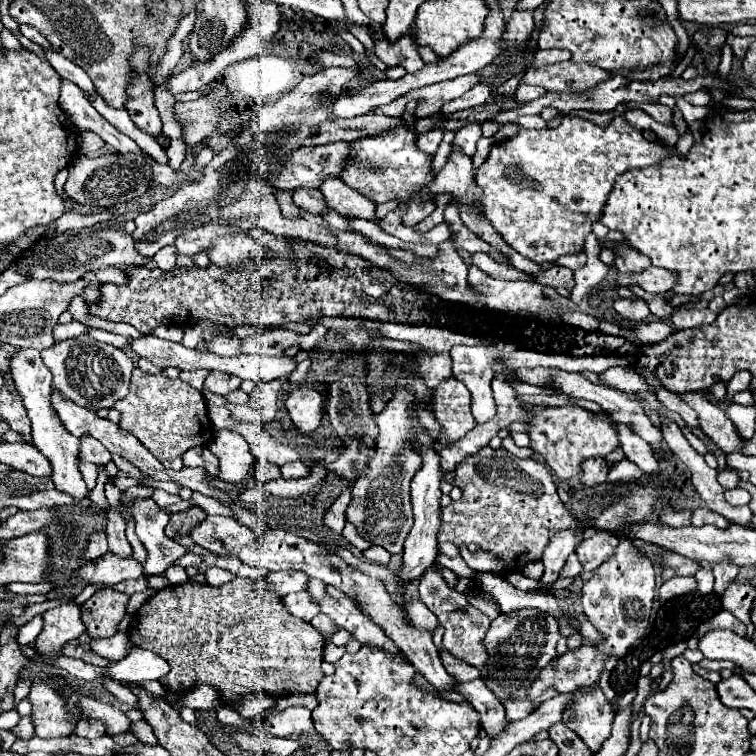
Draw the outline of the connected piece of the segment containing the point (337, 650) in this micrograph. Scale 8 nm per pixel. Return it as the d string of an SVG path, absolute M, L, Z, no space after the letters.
M327 641L324 648L323 660L334 664L345 653L345 647L338 647L334 645L331 641Z

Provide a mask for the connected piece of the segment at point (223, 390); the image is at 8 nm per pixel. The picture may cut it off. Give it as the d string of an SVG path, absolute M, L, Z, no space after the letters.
M209 372L209 376L205 378L205 388L211 390L213 394L227 394L231 390L237 390L241 384L241 378L235 378L235 376L229 376L229 374L223 374L223 372Z

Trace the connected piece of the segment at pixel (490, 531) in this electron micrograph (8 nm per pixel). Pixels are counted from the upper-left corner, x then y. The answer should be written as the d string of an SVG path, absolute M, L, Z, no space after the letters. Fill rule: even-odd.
M483 446L475 454L467 456L463 462L457 464L453 486L461 488L463 496L457 502L453 502L441 510L441 526L439 526L437 542L439 544L453 542L457 546L459 544L465 544L465 546L477 544L479 548L489 550L489 552L497 554L499 558L503 558L511 570L519 570L527 562L541 560L541 550L545 550L545 546L551 540L551 534L555 534L555 530L577 528L575 516L571 514L571 510L567 510L561 504L561 500L557 496L557 486L553 482L551 470L533 458L517 458L503 448L491 450L491 446ZM459 470L469 470L469 472L463 474L463 478L459 480Z

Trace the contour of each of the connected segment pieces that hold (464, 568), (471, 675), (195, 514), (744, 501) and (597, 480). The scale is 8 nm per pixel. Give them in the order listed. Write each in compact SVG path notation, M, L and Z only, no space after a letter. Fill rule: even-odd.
M438 553L436 559L439 560L443 566L453 571L458 577L465 577L471 580L474 579L475 572L467 566L461 556L449 558L441 553Z
M439 648L439 658L441 658L445 670L447 670L457 682L469 682L469 680L475 680L475 678L481 676L475 666L463 662L463 660L459 660L459 658L455 658L453 654L449 654L447 648Z
M197 506L189 508L189 510L183 510L183 512L177 512L177 514L171 514L169 516L169 524L165 526L165 534L169 538L173 538L173 536L185 536L191 526L203 522L205 518L207 518L205 510L201 510Z
M733 488L733 490L727 490L725 492L725 498L731 506L747 506L751 502L751 494L743 488Z
M587 458L581 462L581 484L583 486L597 486L603 484L609 472L609 464L605 458Z

